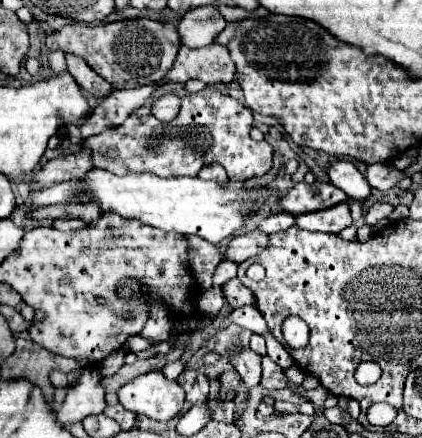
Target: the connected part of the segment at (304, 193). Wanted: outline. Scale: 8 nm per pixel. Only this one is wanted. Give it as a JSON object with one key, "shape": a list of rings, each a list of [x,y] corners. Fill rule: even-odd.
{"shape":[[[302,181],[302,183],[296,183],[288,193],[278,197],[278,205],[282,207],[284,213],[300,215],[300,213],[334,207],[346,199],[348,199],[346,193],[342,193],[342,189],[334,187],[332,183],[314,181],[312,185],[308,185]]]}

